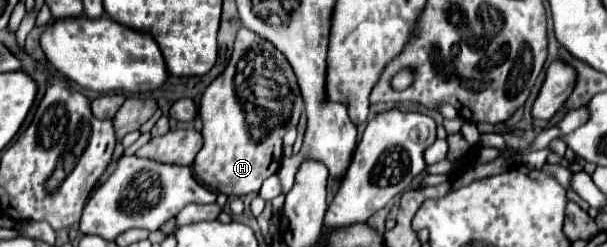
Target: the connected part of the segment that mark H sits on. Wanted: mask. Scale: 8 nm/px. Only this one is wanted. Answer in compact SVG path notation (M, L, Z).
M239 29L235 39L235 49L225 71L205 89L199 103L199 117L203 121L203 149L193 161L193 173L199 183L205 187L225 193L227 197L241 197L247 193L259 193L261 183L279 171L283 151L281 141L287 129L297 127L299 113L303 111L303 99L297 87L297 79L285 63L285 57L269 45L259 35L253 35L247 29Z

